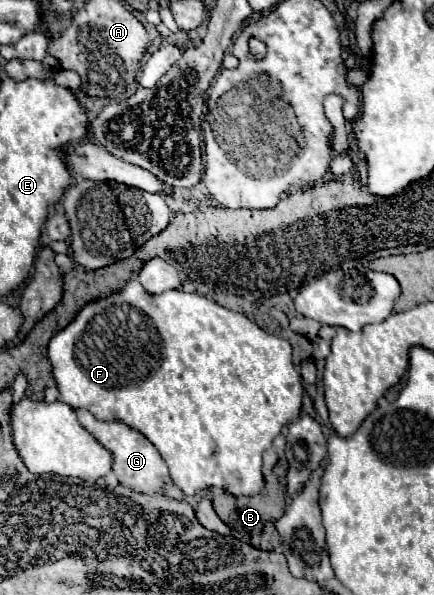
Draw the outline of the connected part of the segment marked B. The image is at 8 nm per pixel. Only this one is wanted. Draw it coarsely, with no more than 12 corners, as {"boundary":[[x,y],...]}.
{"boundary":[[283,478],[257,496],[211,492],[235,538],[281,546],[275,522],[287,506]]}

